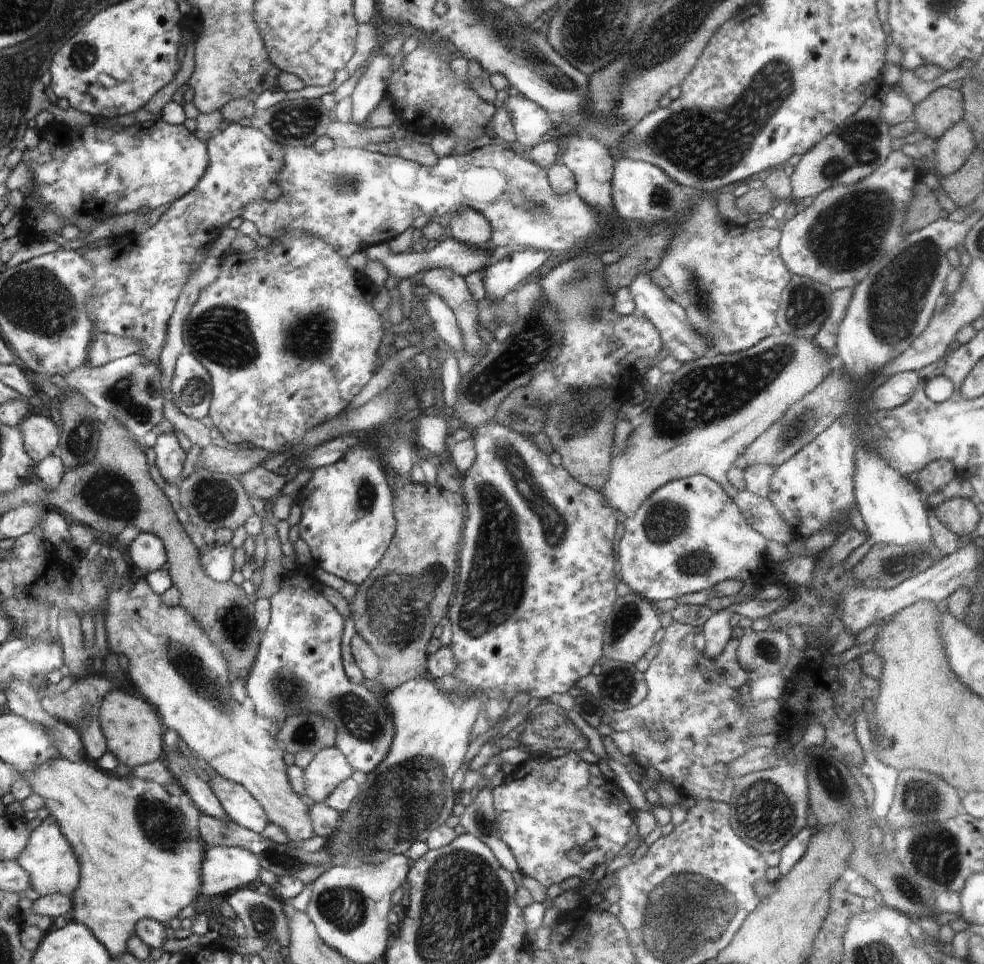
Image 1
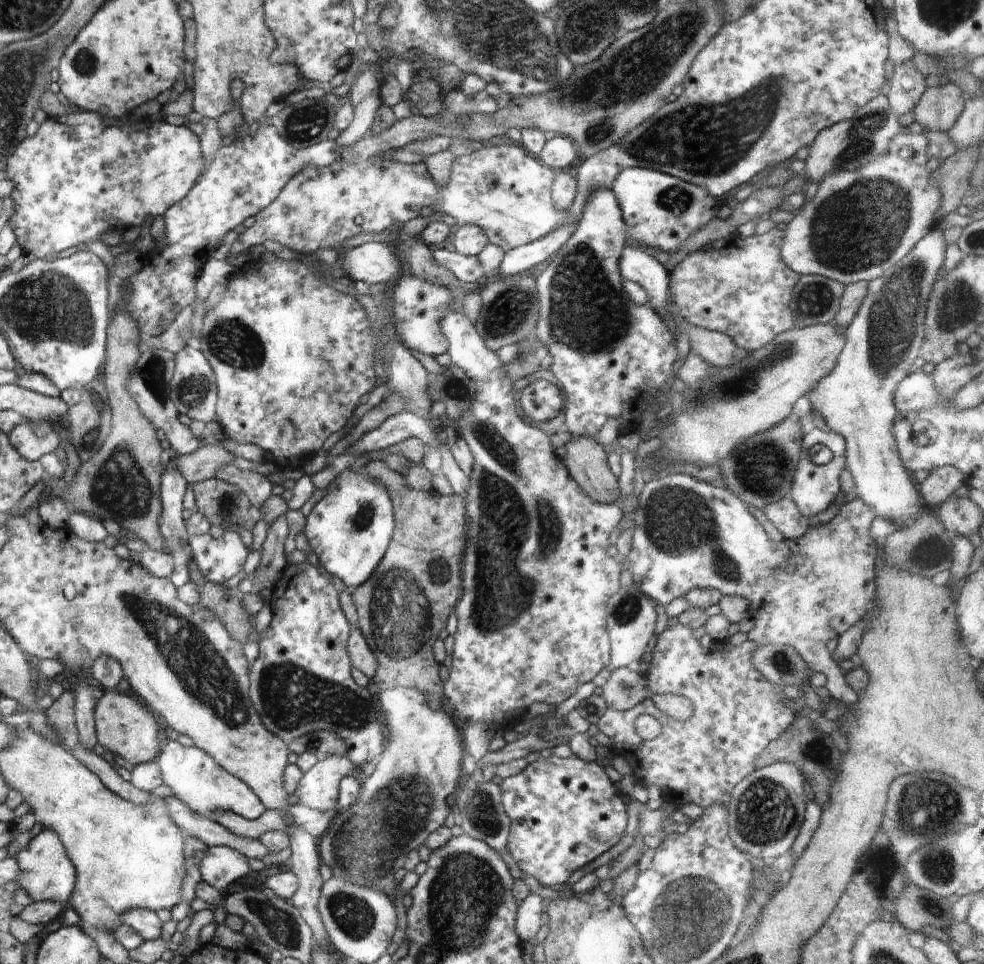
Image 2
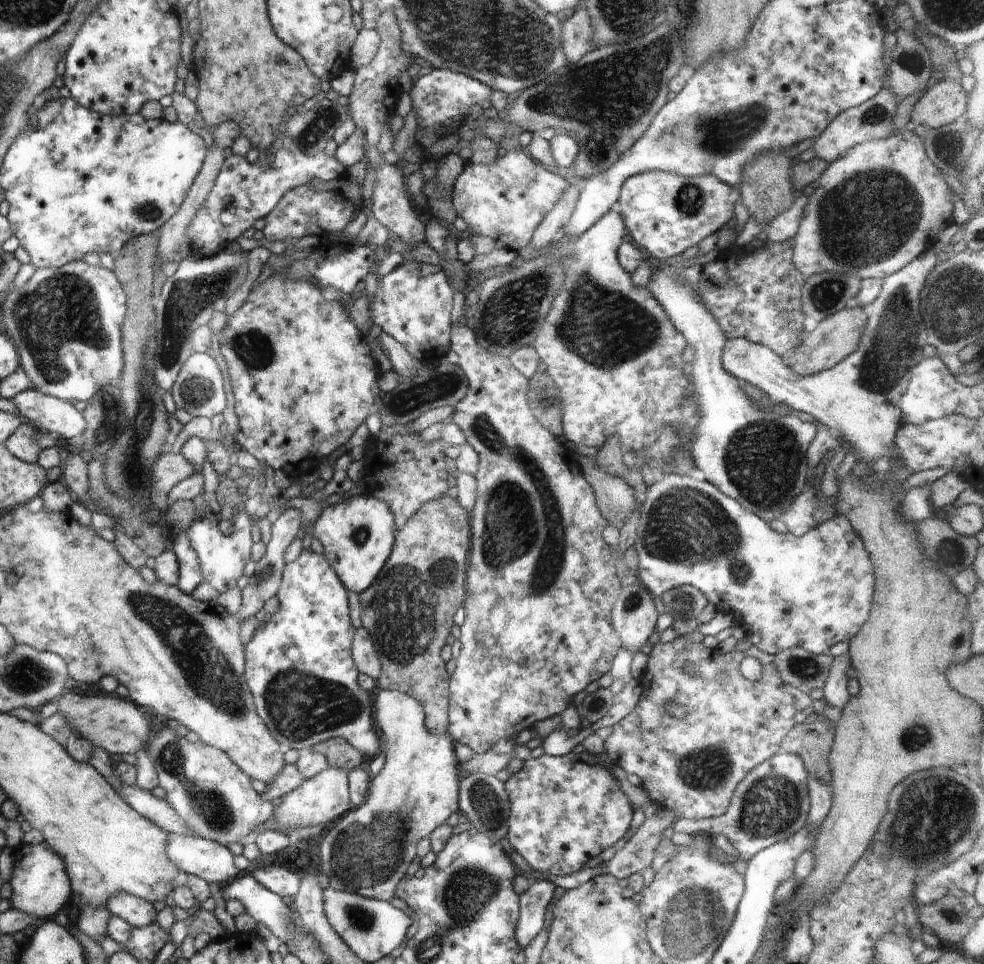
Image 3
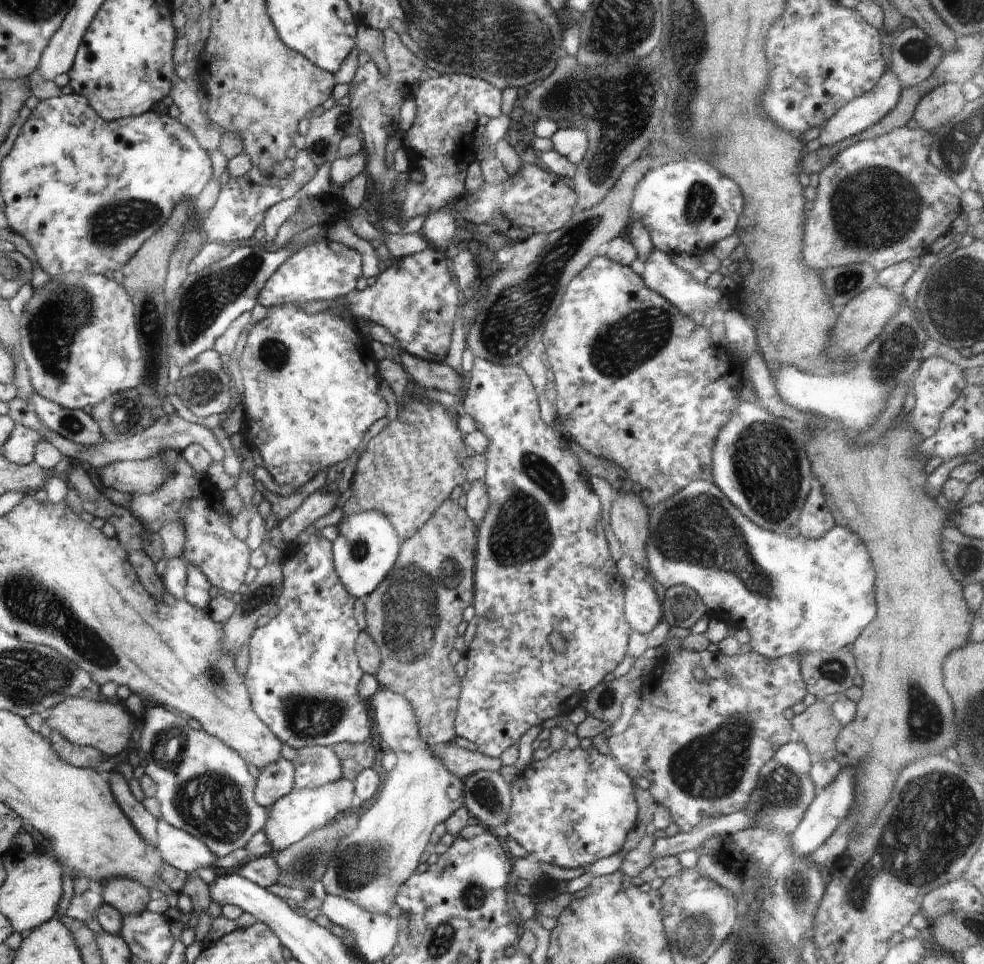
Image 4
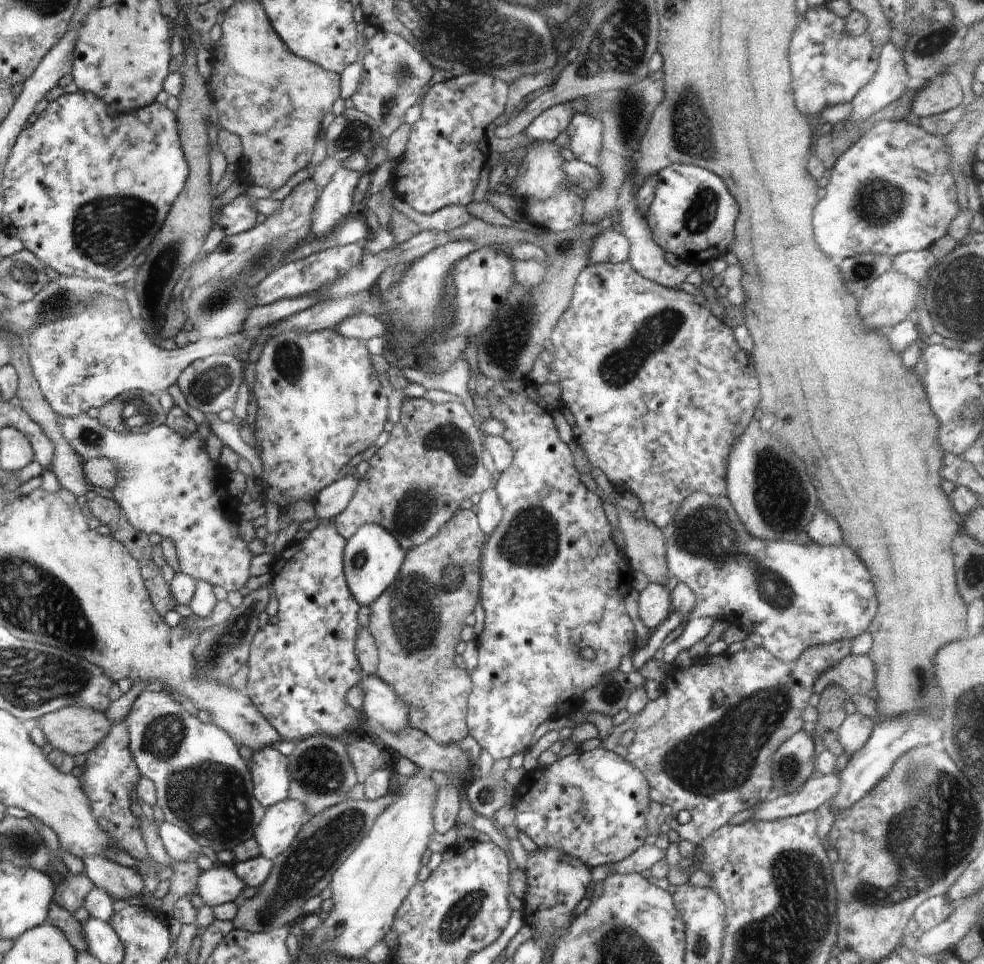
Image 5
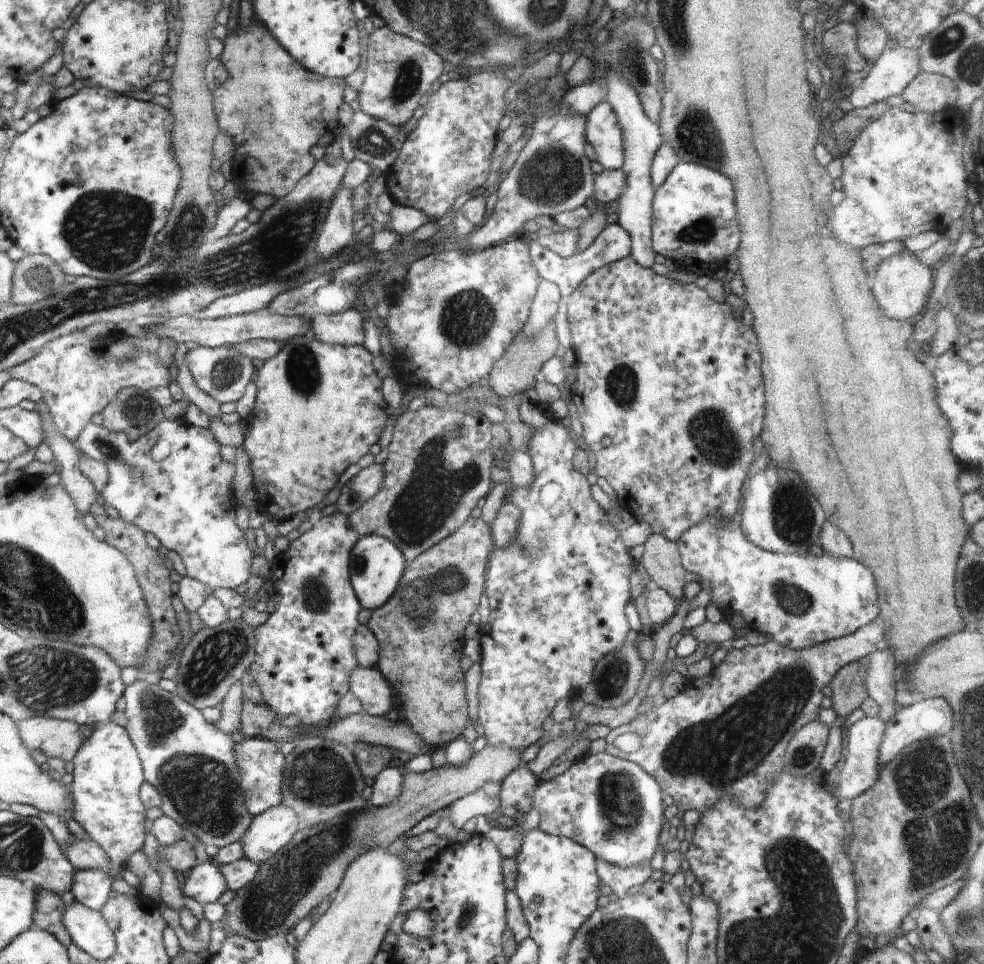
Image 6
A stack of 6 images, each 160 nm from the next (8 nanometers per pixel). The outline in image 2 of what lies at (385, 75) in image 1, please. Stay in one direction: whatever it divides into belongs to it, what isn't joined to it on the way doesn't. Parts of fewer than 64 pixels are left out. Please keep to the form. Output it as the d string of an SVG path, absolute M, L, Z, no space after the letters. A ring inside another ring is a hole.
M366 96L364 100L360 100L356 106L353 106L353 120L350 122L350 126L342 131L335 140L339 148L352 146L362 136L370 133L374 116L381 103L379 96Z

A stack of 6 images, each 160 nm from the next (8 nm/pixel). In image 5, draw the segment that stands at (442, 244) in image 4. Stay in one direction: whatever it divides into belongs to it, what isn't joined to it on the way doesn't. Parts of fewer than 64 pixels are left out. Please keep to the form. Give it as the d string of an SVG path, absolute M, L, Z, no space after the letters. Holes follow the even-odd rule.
M398 196L394 197L391 203L395 210L416 222L422 230L453 231L464 225L469 218L476 218L462 205L448 205L431 215L425 215L410 208L410 205Z

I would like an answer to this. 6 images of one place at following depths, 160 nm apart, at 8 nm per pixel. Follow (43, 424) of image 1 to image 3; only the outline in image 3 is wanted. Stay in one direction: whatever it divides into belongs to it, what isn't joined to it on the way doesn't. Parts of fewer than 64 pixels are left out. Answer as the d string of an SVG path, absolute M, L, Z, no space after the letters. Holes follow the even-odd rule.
M24 421L4 442L6 448L18 460L26 463L36 463L42 450L57 444L54 433L40 432L36 427Z

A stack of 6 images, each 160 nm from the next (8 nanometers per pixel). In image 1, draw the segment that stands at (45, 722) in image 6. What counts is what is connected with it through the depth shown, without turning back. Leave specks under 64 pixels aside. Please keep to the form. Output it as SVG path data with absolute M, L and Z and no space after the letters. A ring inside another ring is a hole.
M120 689L110 690L103 700L98 720L102 732L105 732L108 749L117 756L120 764L133 769L158 760L158 756L162 754L162 724L158 720L158 714L142 698L124 694Z

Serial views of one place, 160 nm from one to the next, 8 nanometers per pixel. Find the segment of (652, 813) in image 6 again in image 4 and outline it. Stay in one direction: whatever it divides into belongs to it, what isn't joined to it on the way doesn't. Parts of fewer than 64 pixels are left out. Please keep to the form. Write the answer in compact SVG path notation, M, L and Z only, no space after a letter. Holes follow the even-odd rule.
M562 747L544 760L533 760L510 784L512 804L505 822L506 832L536 862L548 862L574 870L593 865L601 858L619 853L628 842L629 832L638 826L638 805L633 781L616 759L602 755L595 747Z

